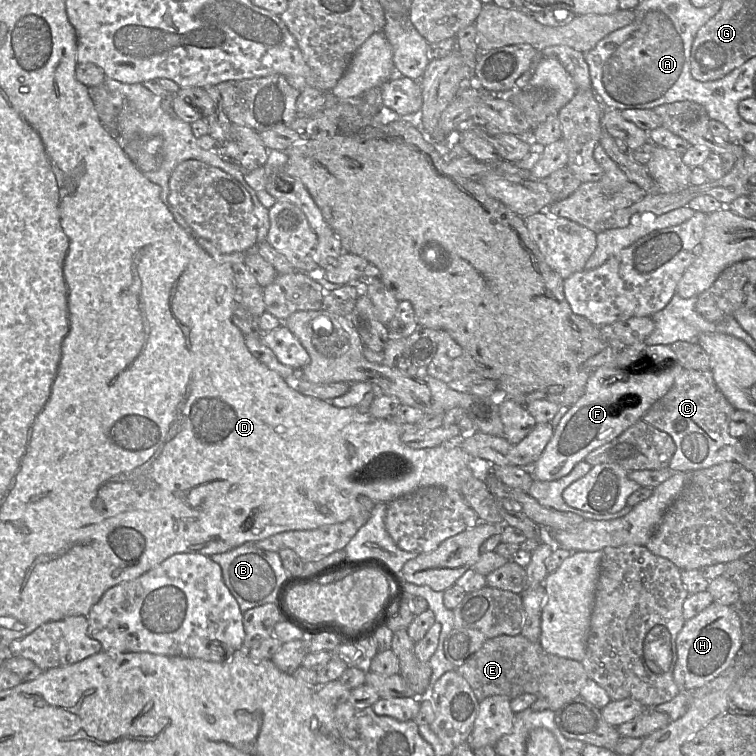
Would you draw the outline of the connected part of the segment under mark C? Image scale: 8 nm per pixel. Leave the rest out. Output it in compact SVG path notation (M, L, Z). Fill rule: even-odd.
M682 368L669 390L648 408L641 419L666 432L673 439L675 452L668 468L673 472L693 472L710 468L723 462L734 461L736 438L729 433L729 422L734 411L735 408L715 384L710 369L694 370Z

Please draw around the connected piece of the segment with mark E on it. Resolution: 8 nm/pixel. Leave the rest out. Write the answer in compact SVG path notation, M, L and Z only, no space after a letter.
M522 634L500 635L487 639L482 647L470 655L456 670L469 683L479 701L495 695L506 696L512 700L522 694L534 694L537 698L545 699L548 709L554 712L566 702L579 696L580 690L589 678L581 662L550 654L539 642L531 642Z

